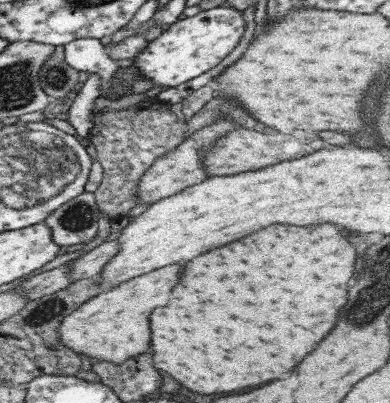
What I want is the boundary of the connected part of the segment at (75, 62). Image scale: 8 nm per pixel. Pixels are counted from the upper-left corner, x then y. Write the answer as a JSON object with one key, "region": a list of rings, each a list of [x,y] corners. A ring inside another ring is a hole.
{"region":[[[74,39],[63,45],[64,62],[78,72],[97,74],[103,84],[108,84],[111,74],[116,69],[116,62],[106,53],[106,47],[100,44],[99,39]]]}

